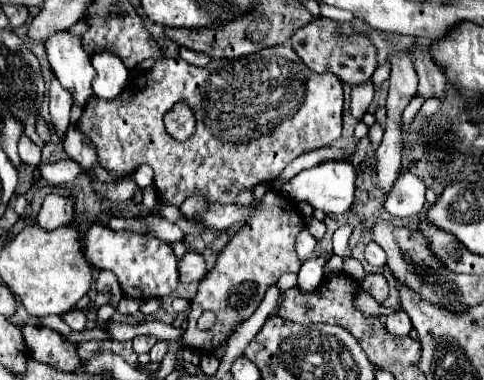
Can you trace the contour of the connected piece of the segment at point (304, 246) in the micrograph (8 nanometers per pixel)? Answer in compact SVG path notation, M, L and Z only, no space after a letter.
M302 229L302 233L298 233L298 237L296 237L298 257L304 261L310 253L314 253L314 247L316 247L316 239L308 233L308 229Z

